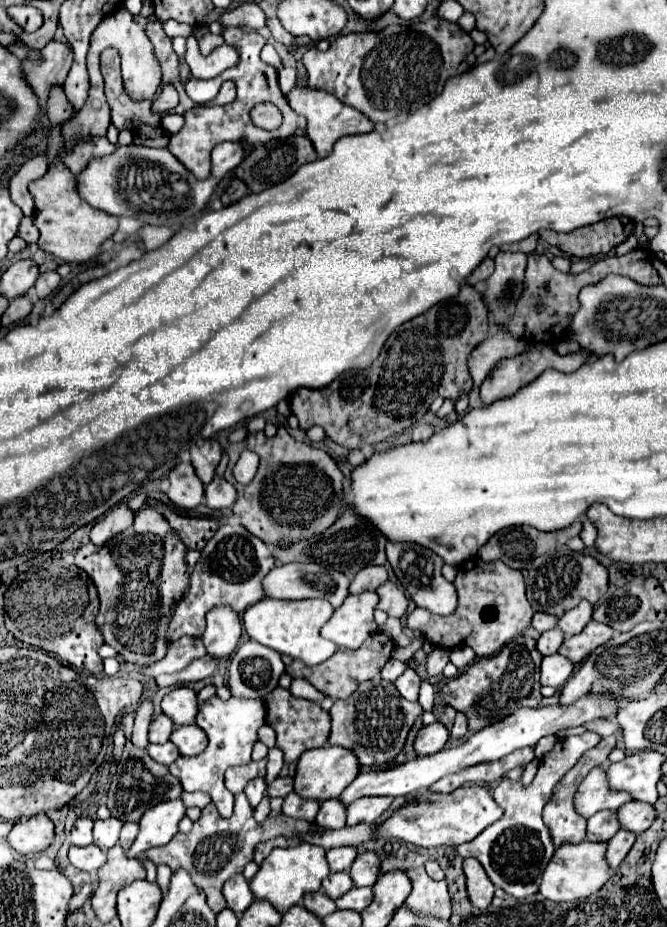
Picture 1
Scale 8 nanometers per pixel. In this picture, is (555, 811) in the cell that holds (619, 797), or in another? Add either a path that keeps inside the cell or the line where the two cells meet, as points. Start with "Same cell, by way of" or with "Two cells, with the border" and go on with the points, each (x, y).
Two cells, with the border (588, 820), (577, 811), (574, 802), (575, 795), (579, 783), (595, 767), (604, 766)

